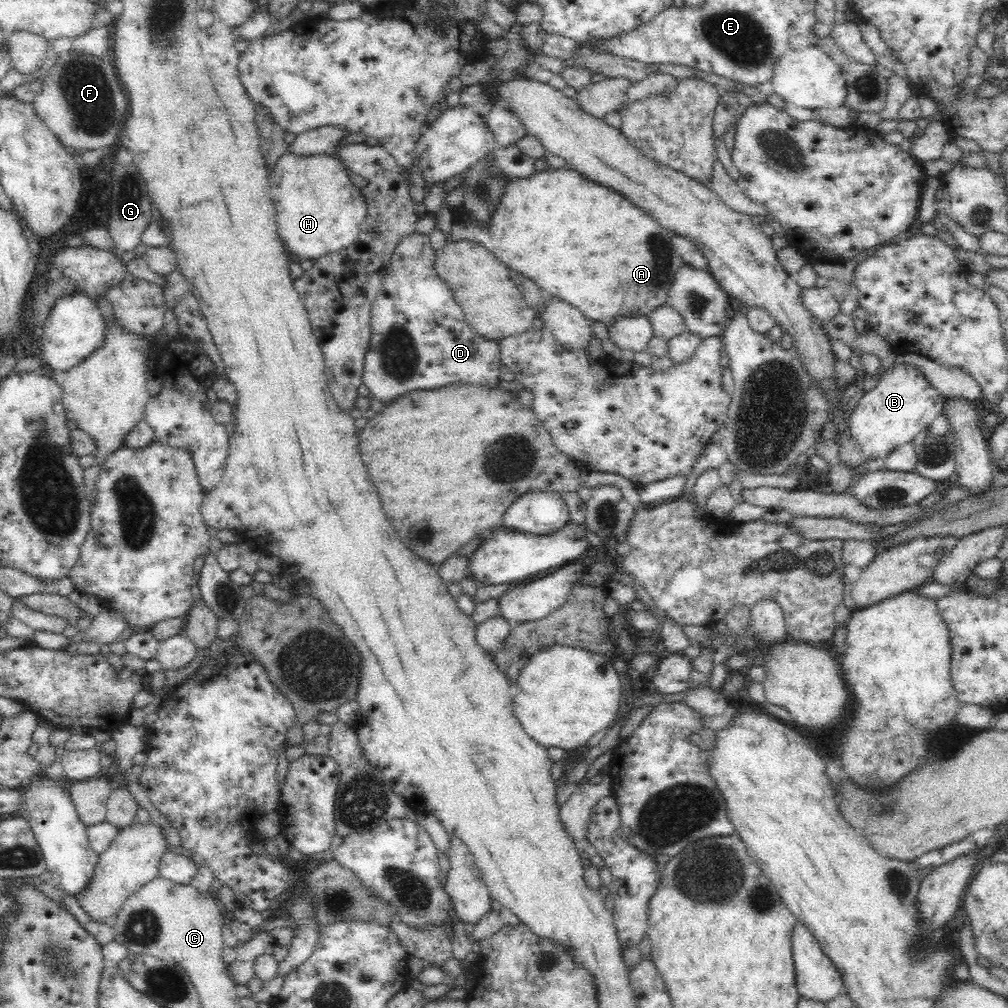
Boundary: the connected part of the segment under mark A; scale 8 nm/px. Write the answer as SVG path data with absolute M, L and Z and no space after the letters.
M567 167L510 179L492 220L481 226L478 222L469 217L453 224L450 238L446 240L468 240L484 246L509 270L534 280L552 298L565 300L590 322L602 322L606 327L623 317L648 316L662 304L666 305L674 276L685 263L673 248L674 231L662 227L612 188L587 180L580 172Z

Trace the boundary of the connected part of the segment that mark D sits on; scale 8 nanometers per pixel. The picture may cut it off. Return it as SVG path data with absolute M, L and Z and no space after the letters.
M416 232L415 234L408 236L405 240L402 240L402 243L398 244L398 247L395 249L395 252L390 259L390 264L387 264L380 294L378 294L376 300L373 302L373 308L371 309L371 337L368 352L365 354L362 382L364 383L364 386L370 390L370 397L379 398L386 404L396 397L401 397L403 394L410 391L432 390L448 386L452 383L470 383L492 390L498 388L498 384L500 383L498 376L501 366L501 354L498 341L480 336L468 323L466 323L464 313L462 313L462 309L458 307L458 304L455 303L454 295L452 295L448 283L438 277L438 273L436 273L436 269L434 268L435 254L428 235Z

